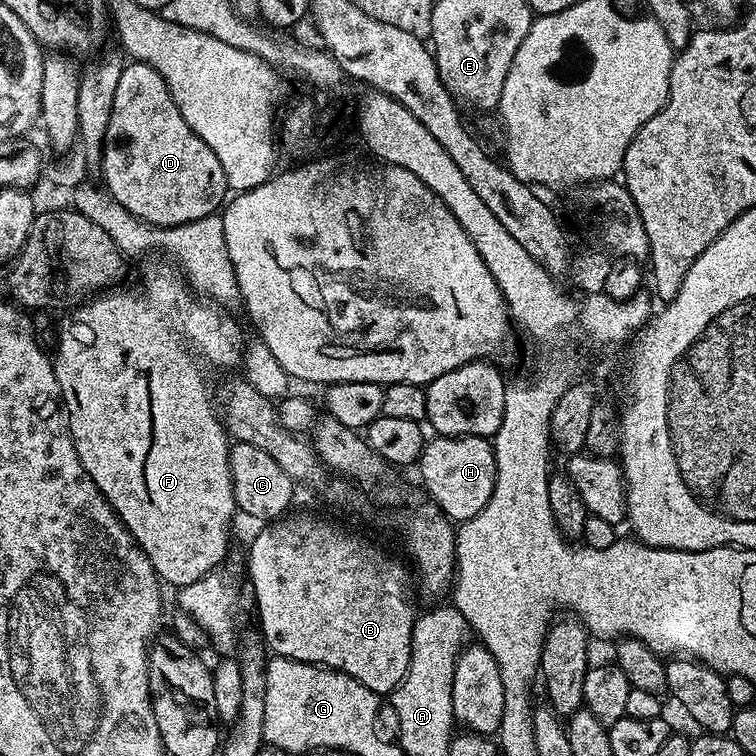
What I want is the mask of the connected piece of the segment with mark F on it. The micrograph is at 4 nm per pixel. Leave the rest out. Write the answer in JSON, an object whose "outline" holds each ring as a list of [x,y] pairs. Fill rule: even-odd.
{"outline":[[[171,262],[160,263],[164,264],[152,264],[145,270],[137,288],[128,288],[125,292],[105,290],[77,303],[73,312],[66,313],[60,324],[60,337],[56,340],[54,367],[60,383],[60,398],[66,413],[68,430],[72,434],[82,466],[90,474],[100,493],[108,499],[113,510],[119,514],[120,520],[130,530],[138,546],[142,546],[146,558],[150,558],[161,581],[165,585],[173,584],[179,589],[190,582],[198,582],[198,578],[202,578],[207,572],[217,571],[221,567],[220,563],[228,552],[228,527],[232,524],[232,515],[237,515],[238,512],[230,474],[230,437],[223,419],[214,407],[213,397],[212,400],[208,397],[208,384],[204,381],[204,372],[196,359],[209,360],[216,368],[232,368],[235,364],[237,367],[246,347],[246,336],[240,333],[239,326],[228,317],[227,307],[193,292],[177,265]]]}

